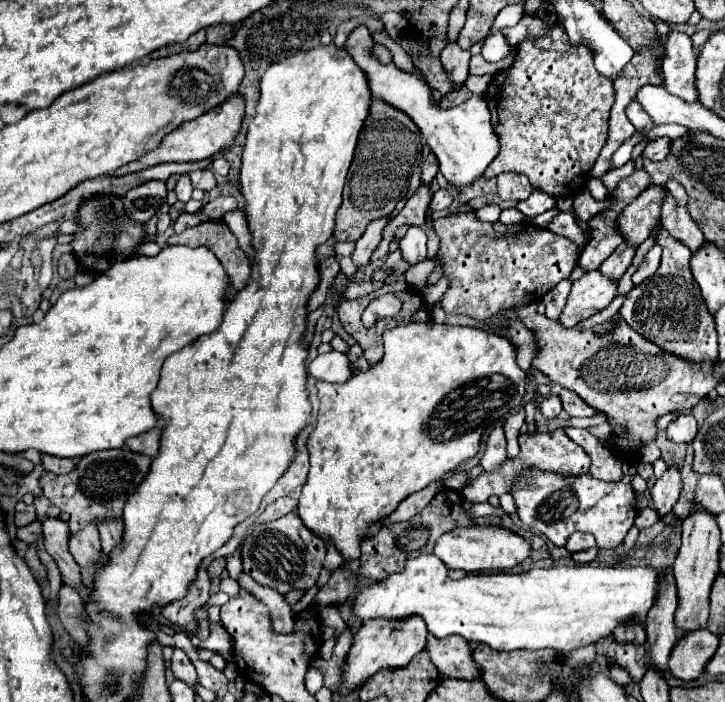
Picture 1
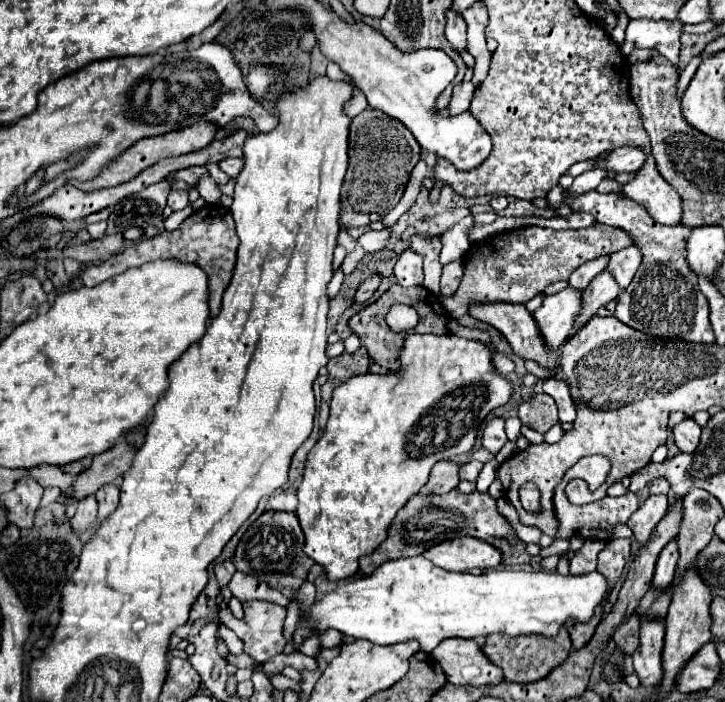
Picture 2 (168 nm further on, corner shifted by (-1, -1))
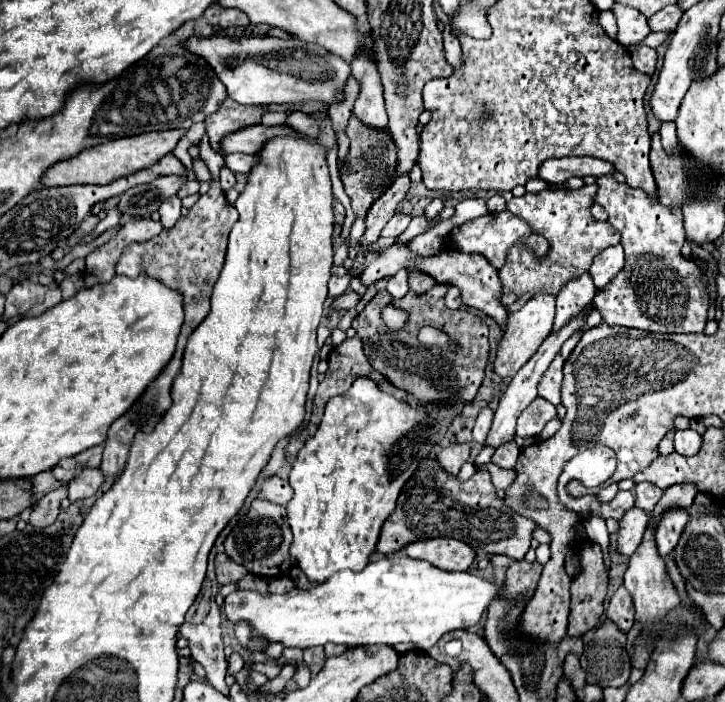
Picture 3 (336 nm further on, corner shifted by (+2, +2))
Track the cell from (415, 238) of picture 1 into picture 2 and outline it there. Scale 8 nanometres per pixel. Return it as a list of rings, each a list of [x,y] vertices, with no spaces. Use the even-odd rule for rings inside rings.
[[[405,249],[399,255],[393,273],[397,277],[397,283],[403,287],[421,285],[423,283],[423,257],[415,253],[413,249]]]

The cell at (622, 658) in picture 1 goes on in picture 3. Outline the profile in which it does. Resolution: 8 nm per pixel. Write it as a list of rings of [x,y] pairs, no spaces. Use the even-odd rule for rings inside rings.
[[[620,586],[614,596],[610,598],[610,606],[608,606],[608,618],[614,620],[620,630],[628,632],[632,622],[634,622],[634,604],[632,604],[632,596],[628,594],[628,590],[624,586]]]

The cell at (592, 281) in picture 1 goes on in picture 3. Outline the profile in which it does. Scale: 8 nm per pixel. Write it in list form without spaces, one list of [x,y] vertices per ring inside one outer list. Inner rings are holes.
[[[536,294],[518,312],[508,316],[506,326],[502,330],[502,340],[498,344],[496,358],[492,362],[492,370],[498,376],[512,378],[532,358],[532,354],[538,350],[538,346],[544,342],[544,338],[548,338],[548,334],[552,330],[552,322],[554,322],[554,304],[556,304],[554,296]]]

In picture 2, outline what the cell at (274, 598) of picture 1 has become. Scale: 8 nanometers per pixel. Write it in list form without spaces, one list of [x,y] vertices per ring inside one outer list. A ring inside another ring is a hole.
[[[314,635],[314,637],[310,636],[304,639],[299,651],[316,659],[320,647],[318,636]]]

